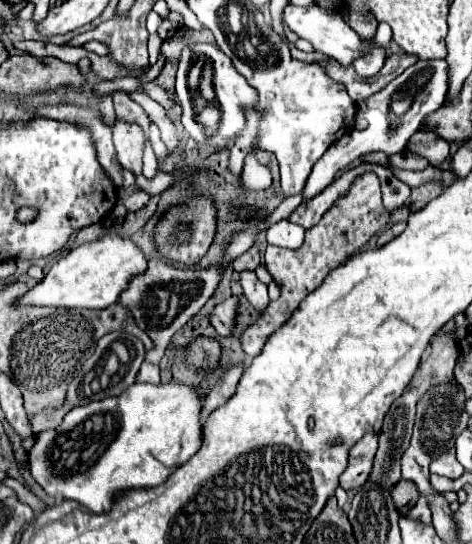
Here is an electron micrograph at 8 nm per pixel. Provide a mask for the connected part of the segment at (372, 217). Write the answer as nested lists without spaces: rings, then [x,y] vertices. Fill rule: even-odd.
[[[365,173],[353,183],[347,197],[337,201],[337,205],[329,209],[315,227],[305,231],[305,243],[301,245],[301,249],[293,251],[293,249],[269,245],[265,251],[265,267],[271,273],[271,277],[281,283],[281,297],[277,301],[271,301],[269,309],[265,309],[265,313],[261,313],[243,331],[241,349],[245,351],[245,355],[249,357],[259,355],[267,337],[291,317],[291,313],[313,289],[321,285],[325,275],[331,269],[345,263],[353,253],[357,253],[375,233],[385,229],[387,223],[389,223],[389,211],[383,207],[381,201],[379,179],[375,177],[375,173]]]

